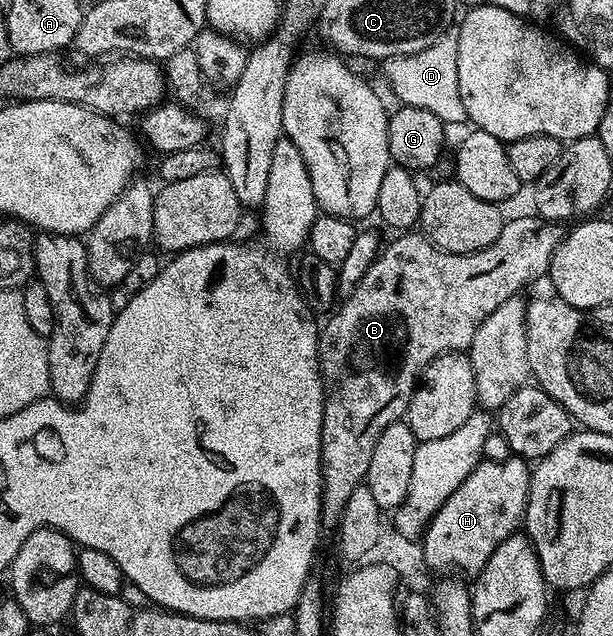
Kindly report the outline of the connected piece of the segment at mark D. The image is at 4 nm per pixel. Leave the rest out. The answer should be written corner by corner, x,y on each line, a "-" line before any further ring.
447,33
430,47
410,56
389,58
383,65
386,79
401,104
422,107
442,119
446,125
468,121
466,107
458,90
458,45
457,36

